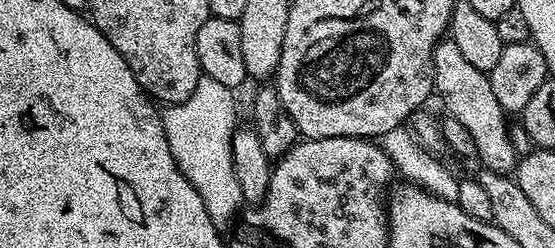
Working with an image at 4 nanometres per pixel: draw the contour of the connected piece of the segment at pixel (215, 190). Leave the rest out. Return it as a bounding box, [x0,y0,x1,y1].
[162,75,245,226]

